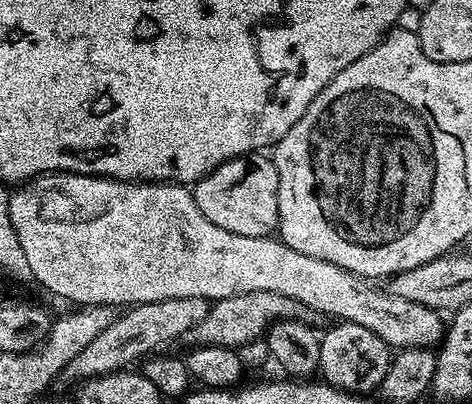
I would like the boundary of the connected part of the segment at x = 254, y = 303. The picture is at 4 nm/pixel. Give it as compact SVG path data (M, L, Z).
M251 291L234 297L217 299L211 304L205 320L194 325L184 334L182 343L185 348L193 347L231 347L241 349L247 343L258 340L272 324L281 319L295 319L298 315L298 304L290 297L282 297L278 293Z

